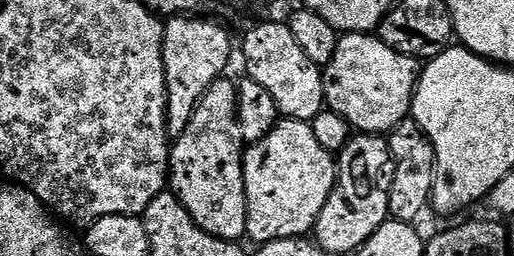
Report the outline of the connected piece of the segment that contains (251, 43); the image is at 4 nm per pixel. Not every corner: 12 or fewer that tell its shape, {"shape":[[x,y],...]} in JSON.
{"shape":[[263,21],[243,37],[246,76],[286,120],[327,104],[323,69],[290,24]]}

